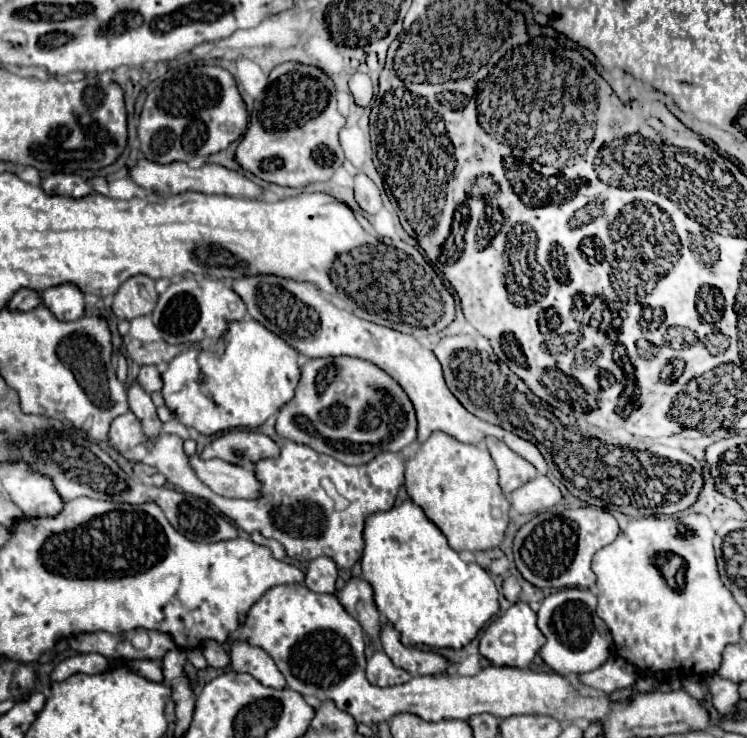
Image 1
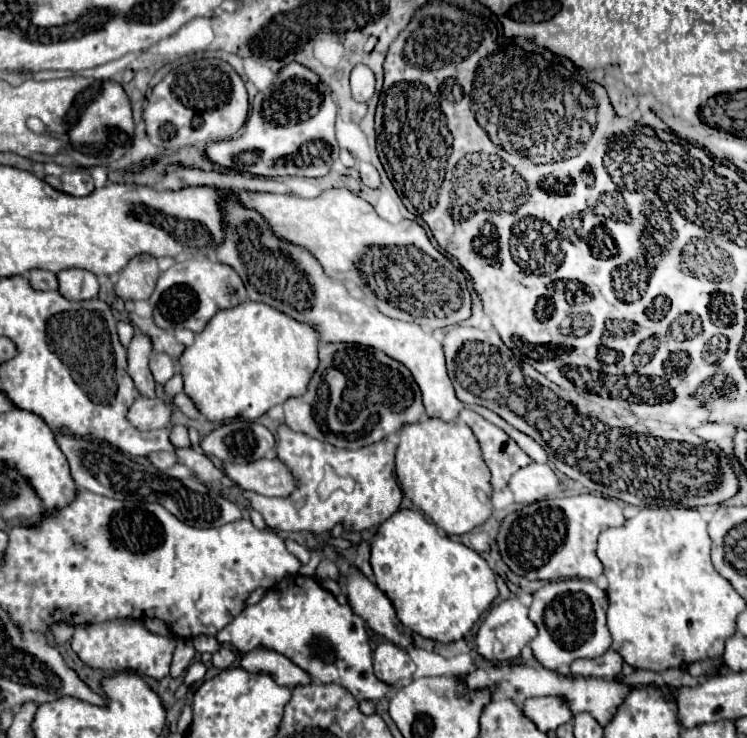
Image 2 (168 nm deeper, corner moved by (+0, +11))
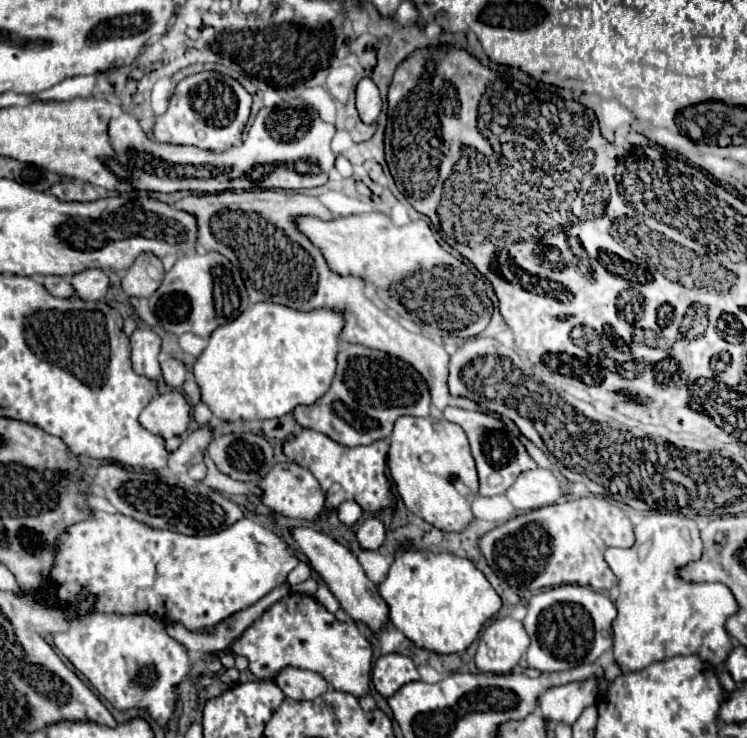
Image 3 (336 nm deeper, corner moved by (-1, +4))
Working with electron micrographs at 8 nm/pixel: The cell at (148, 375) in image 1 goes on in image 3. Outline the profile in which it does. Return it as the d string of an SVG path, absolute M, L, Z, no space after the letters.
M168 356L160 362L162 366L162 376L164 376L164 382L170 386L170 388L180 388L184 384L184 374L186 374L186 368L182 362L178 362L176 358Z

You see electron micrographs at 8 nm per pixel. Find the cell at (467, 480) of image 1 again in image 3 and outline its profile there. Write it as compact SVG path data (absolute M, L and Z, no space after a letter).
M402 416L390 436L388 468L404 506L444 532L464 532L472 522L472 502L478 496L478 472L468 438L446 418Z

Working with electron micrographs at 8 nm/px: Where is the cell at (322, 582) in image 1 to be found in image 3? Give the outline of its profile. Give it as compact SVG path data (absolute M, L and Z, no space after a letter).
M344 502L340 508L338 508L338 520L346 526L346 528L352 528L358 518L362 516L362 510L356 502Z

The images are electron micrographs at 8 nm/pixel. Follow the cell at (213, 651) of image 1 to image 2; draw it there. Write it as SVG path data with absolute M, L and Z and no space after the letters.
M221 647L217 653L213 653L213 665L217 669L229 669L235 661L235 653L229 647Z

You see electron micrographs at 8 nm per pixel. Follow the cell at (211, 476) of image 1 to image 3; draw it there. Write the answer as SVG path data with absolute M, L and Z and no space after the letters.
M274 464L274 468L260 480L260 502L264 506L268 506L270 510L288 516L288 518L302 518L302 520L310 520L314 522L316 518L324 518L324 494L320 490L320 484L316 482L316 478L302 466L298 464Z

